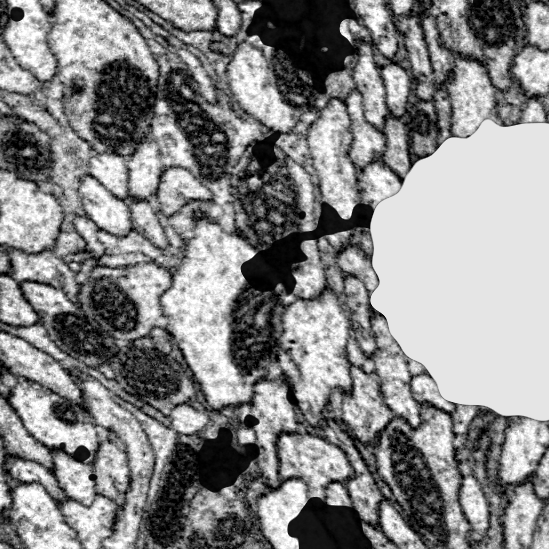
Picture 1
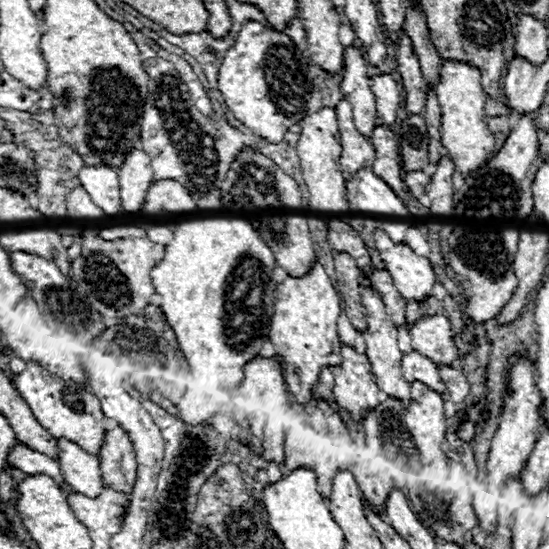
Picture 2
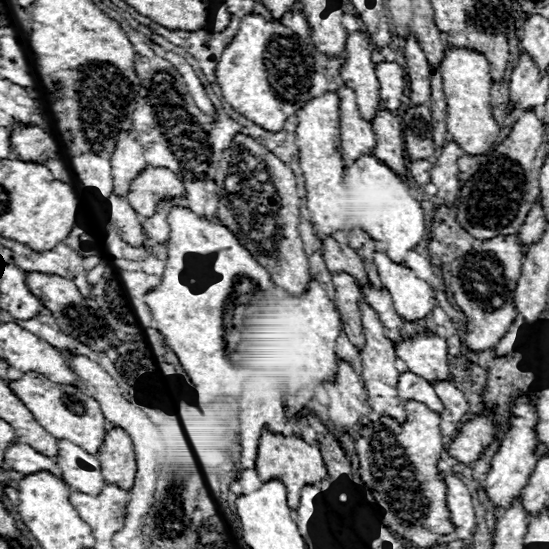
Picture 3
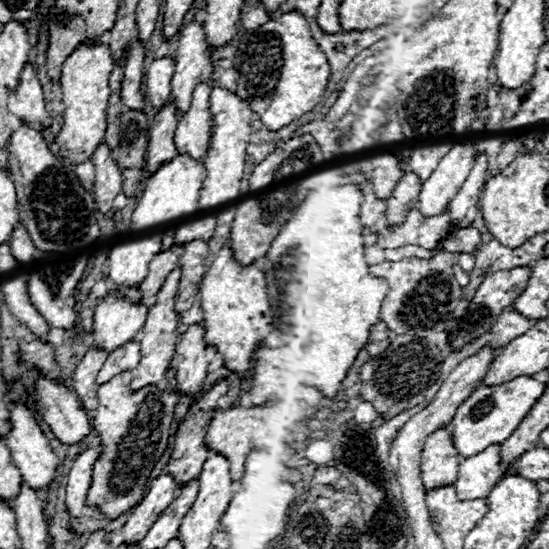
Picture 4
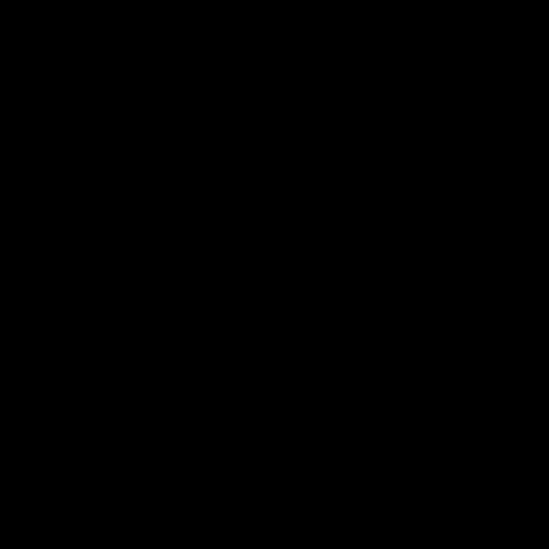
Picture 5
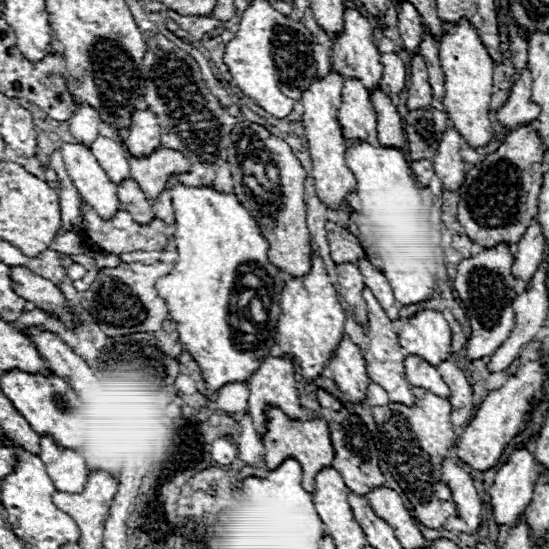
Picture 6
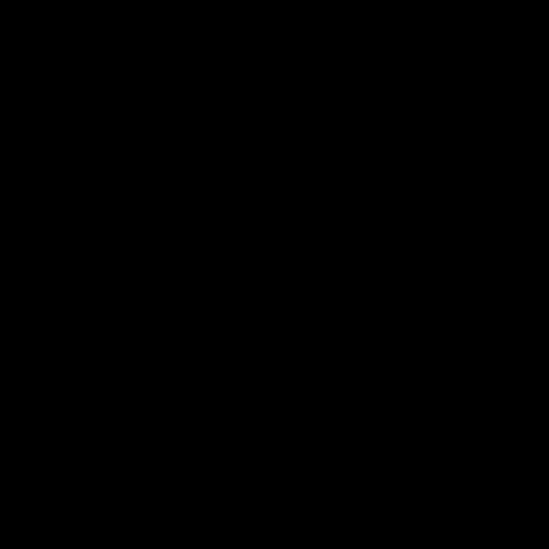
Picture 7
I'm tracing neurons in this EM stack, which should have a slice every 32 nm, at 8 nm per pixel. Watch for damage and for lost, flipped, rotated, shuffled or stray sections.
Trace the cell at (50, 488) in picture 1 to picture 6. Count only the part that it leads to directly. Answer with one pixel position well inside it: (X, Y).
(1, 459)

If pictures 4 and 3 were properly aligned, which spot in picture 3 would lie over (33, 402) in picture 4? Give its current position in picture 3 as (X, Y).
(507, 424)

